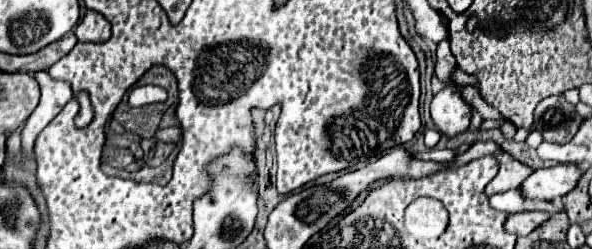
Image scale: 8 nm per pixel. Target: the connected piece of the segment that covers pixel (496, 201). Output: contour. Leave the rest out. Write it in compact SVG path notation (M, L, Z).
M508 190L508 192L502 192L502 194L494 194L490 198L490 206L494 210L508 212L508 214L524 212L524 210L548 210L548 212L564 210L562 206L556 206L552 202L532 202L532 200L526 200L526 198L522 198L520 190Z

